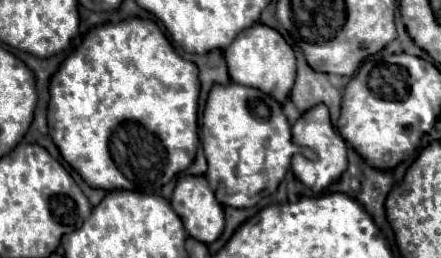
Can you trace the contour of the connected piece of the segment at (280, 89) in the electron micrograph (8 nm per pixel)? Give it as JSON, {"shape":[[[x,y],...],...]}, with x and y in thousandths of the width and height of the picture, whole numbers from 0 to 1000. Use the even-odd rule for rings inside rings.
{"shape":[[[592,85],[574,93],[569,109],[551,116],[528,155],[528,171],[508,194],[508,221],[524,318],[587,341],[592,357],[605,357],[610,372],[619,372],[628,395],[642,395],[655,380],[655,357],[669,318],[669,209],[664,209],[664,186],[646,163],[646,147],[628,116]]]}

